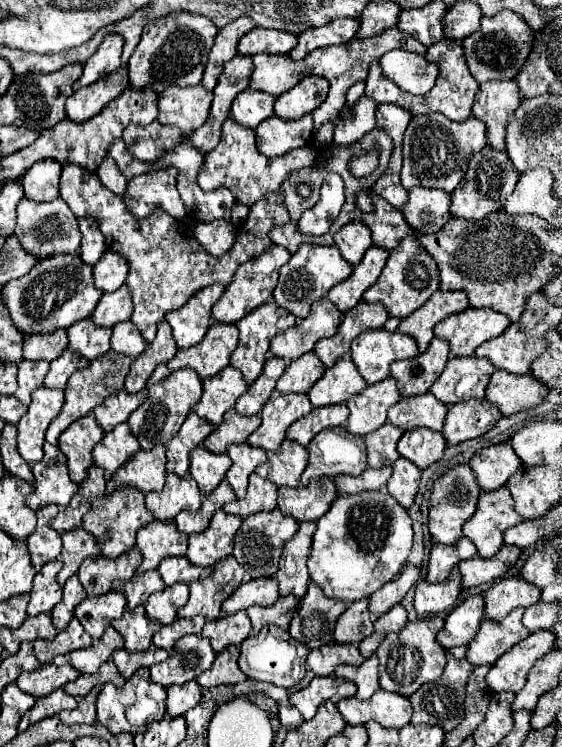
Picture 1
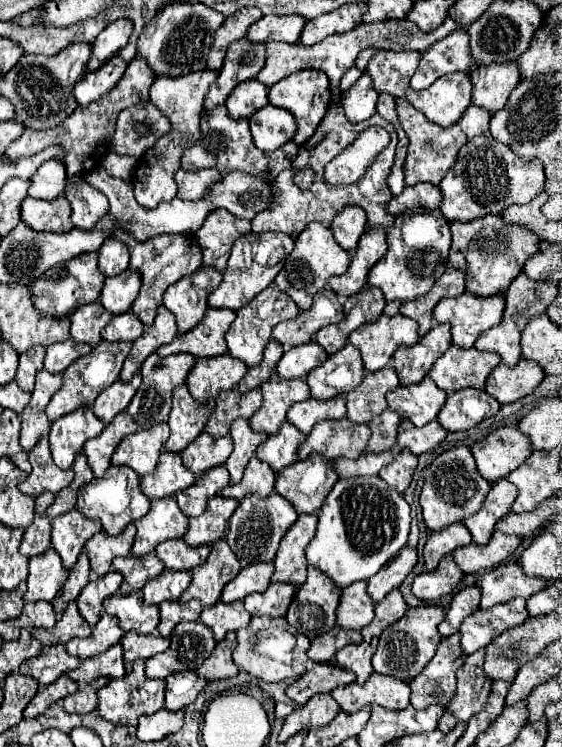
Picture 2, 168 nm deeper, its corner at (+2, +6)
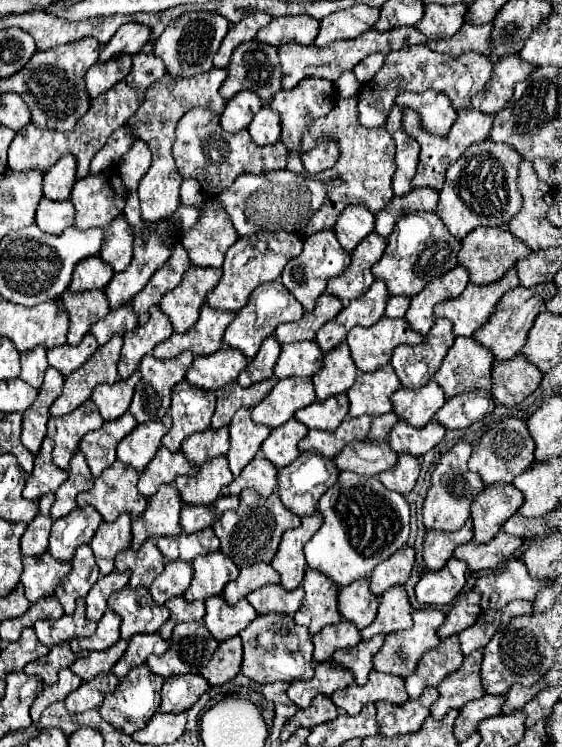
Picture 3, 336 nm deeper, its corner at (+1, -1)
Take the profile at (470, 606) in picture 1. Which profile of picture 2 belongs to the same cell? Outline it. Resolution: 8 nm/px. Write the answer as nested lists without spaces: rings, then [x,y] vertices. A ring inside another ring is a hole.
[[[476,585],[458,591],[452,597],[446,619],[438,625],[438,631],[442,633],[442,637],[450,637],[450,635],[458,633],[462,621],[478,609],[478,603],[480,603],[480,589]]]

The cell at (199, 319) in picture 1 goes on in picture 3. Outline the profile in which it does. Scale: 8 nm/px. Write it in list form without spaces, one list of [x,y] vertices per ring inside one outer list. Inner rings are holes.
[[[195,268],[185,272],[181,284],[167,292],[161,300],[161,310],[169,316],[175,332],[185,334],[199,320],[199,308],[207,294],[221,280],[221,268]]]

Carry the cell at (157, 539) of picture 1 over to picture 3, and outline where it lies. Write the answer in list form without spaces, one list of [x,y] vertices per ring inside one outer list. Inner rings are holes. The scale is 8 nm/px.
[[[165,484],[149,500],[147,510],[139,518],[131,520],[131,528],[133,528],[131,550],[139,550],[147,538],[179,536],[181,534],[179,512],[181,512],[179,492],[175,492],[175,486]]]

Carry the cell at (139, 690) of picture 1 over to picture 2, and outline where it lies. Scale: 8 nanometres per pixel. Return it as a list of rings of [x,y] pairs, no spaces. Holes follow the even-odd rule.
[[[144,661],[134,663],[134,671],[122,679],[112,679],[108,685],[98,689],[98,711],[110,723],[136,725],[140,715],[152,715],[164,707],[164,681],[150,679],[144,673]]]

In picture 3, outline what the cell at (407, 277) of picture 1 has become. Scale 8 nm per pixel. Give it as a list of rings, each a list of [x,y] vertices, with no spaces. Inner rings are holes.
[[[409,212],[391,232],[383,258],[371,268],[371,274],[385,280],[391,296],[417,296],[433,278],[451,272],[457,266],[457,252],[461,242],[447,232],[445,224],[435,212]]]

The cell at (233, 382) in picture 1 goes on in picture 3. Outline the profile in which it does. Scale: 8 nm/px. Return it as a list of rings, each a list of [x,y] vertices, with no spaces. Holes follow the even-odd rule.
[[[221,348],[219,352],[203,358],[195,358],[185,378],[189,384],[201,390],[219,390],[237,380],[237,376],[247,368],[247,358],[231,348]]]

